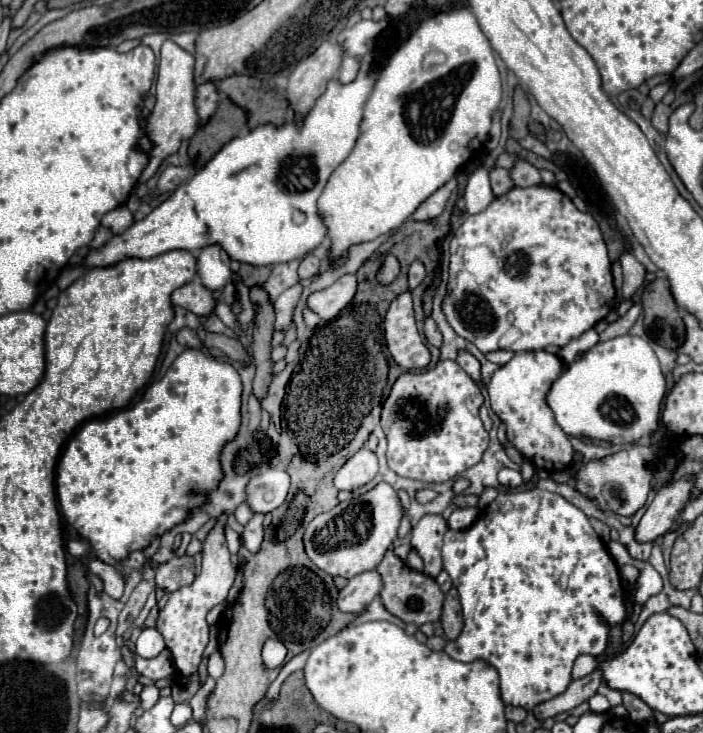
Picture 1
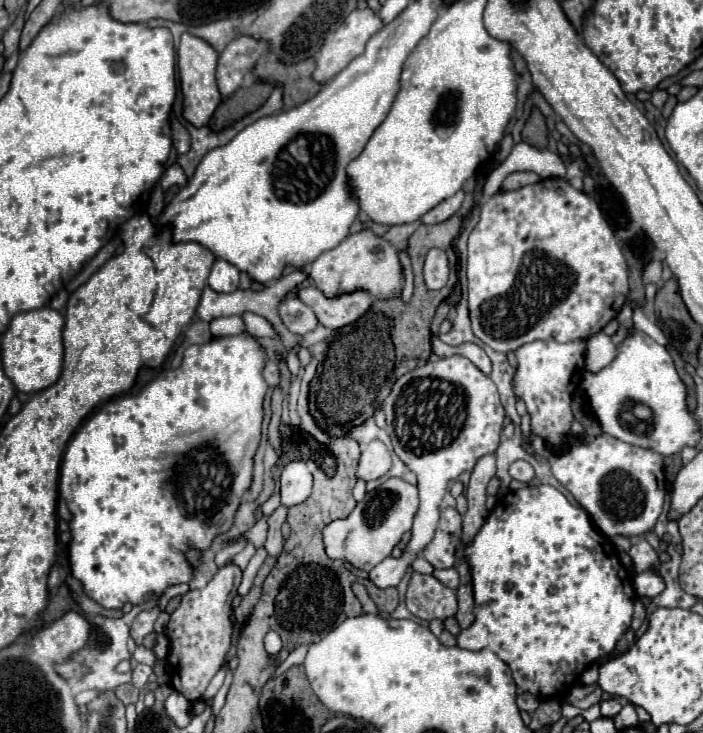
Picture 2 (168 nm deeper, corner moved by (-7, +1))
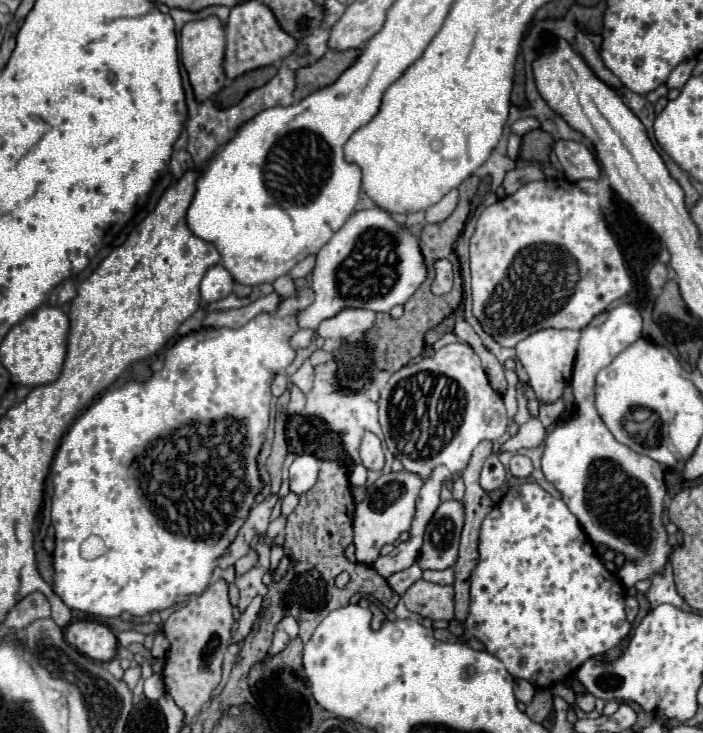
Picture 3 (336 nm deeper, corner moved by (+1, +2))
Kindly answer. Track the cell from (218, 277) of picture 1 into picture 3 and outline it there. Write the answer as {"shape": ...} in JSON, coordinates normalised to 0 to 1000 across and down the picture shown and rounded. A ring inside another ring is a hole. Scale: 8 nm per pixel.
{"shape":[[[307,360],[302,363],[293,377],[287,379],[287,387],[284,387],[284,398],[287,398],[287,412],[299,415],[299,412],[310,412],[321,404],[330,401],[330,390],[333,390],[333,382],[327,377],[327,371]]]}

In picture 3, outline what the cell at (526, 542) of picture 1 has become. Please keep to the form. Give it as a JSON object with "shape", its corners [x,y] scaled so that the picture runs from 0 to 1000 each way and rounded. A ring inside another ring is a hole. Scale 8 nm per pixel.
{"shape":[[[762,658],[725,666],[714,685],[700,693],[683,723],[683,764],[669,791],[671,821],[663,843],[663,870],[680,870],[700,895],[714,900],[731,925],[745,925],[762,939],[782,939],[802,928],[831,900],[879,881],[896,862],[888,835],[888,816],[890,834],[890,816],[896,812],[890,813],[879,786],[856,772],[842,739],[808,690]]]}

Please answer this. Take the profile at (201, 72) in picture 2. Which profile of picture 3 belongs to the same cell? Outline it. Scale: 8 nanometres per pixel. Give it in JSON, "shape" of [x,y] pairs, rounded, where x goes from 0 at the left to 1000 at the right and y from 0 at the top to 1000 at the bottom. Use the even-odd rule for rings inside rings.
{"shape":[[[296,22],[287,27],[276,27],[267,30],[259,38],[259,49],[256,49],[256,68],[259,68],[259,87],[267,98],[270,115],[276,120],[279,136],[293,136],[299,131],[304,131],[307,126],[313,126],[321,115],[321,101],[319,101],[319,65],[321,65],[321,46],[319,46],[319,35],[310,27],[310,22]]]}

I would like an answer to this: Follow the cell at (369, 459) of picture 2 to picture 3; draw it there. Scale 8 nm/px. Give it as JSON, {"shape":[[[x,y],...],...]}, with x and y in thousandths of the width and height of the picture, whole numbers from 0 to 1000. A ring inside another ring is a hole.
{"shape":[[[529,589],[518,592],[515,608],[512,608],[512,622],[515,622],[515,630],[523,641],[543,641],[546,617],[543,617],[543,606],[535,592],[529,592]]]}

